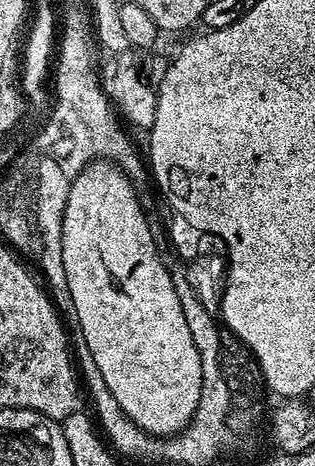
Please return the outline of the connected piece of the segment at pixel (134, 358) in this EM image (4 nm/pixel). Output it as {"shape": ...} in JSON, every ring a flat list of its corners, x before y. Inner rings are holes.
{"shape":[[97,159,85,166,84,170,71,178,69,197,66,199,64,218,62,219,62,267,66,267,66,283,70,287,70,299,74,299,74,311,78,315,78,323,82,323,82,335,86,335,86,347,90,347,90,355,94,355,94,364,102,371,102,383,110,387,110,395,118,401,122,409,135,425,144,433,156,438,170,438,180,433,190,425,192,416,202,395,202,359,199,358,194,336,186,324,182,303,178,291,171,281,170,271,164,262,161,250,156,246,156,237,148,226,149,214,140,205,130,178,110,160]]}

